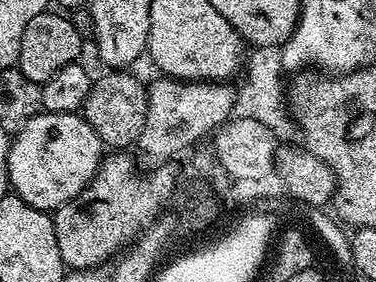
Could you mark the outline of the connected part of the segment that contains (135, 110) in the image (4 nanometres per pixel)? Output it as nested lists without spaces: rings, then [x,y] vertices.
[[[111,69],[94,80],[91,85],[89,97],[83,103],[81,114],[101,141],[111,149],[131,149],[139,142],[141,133],[145,129],[145,117],[149,109],[147,100],[146,82],[142,83],[132,72],[127,69]]]

